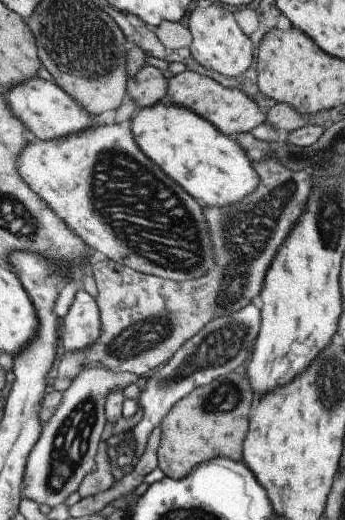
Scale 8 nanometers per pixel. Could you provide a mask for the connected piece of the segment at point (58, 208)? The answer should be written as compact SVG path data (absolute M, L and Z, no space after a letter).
M119 123L98 124L89 128L77 131L66 137L38 140L32 137L17 157L18 173L22 175L22 179L30 185L30 189L40 195L42 199L50 206L50 209L72 230L88 247L96 249L99 256L111 259L113 262L131 267L136 271L168 278L177 282L194 279L204 275L208 269L212 267L213 261L213 243L209 234L209 227L204 217L202 203L188 195L182 187L180 187L166 172L162 172L162 168L158 167L147 155L138 147L138 144L132 137L131 128L123 127Z

